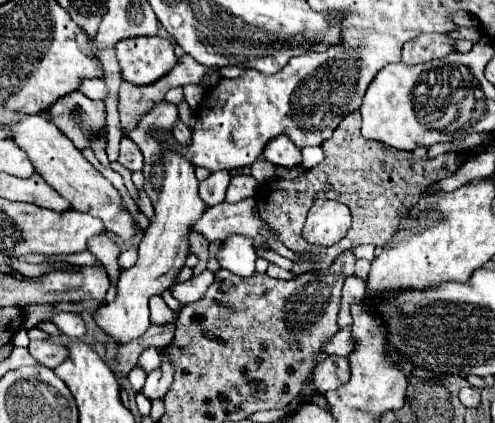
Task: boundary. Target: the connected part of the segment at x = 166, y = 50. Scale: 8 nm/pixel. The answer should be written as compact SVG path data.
M131 37L117 43L121 79L133 85L151 85L177 63L173 45L161 37Z

